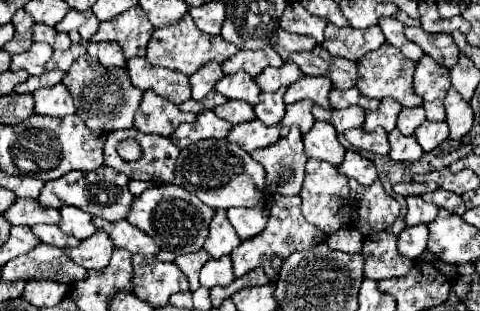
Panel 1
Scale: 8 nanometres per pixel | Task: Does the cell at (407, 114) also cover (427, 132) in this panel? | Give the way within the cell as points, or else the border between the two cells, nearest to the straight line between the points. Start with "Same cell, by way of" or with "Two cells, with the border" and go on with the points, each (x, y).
Two cells, with the border (414, 135), (416, 129), (418, 129), (418, 127), (420, 127), (420, 125), (422, 125), (422, 123), (424, 123), (424, 121), (427, 120)

